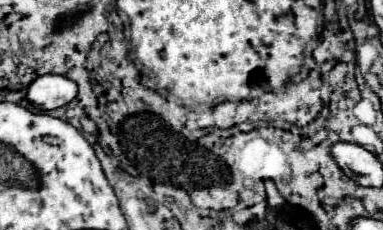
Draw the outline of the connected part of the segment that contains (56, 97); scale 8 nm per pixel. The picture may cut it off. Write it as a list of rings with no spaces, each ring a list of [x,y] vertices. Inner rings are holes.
[[[59,74],[39,76],[37,80],[31,82],[27,92],[27,100],[43,112],[67,106],[69,102],[75,100],[75,96],[77,96],[77,84]]]

